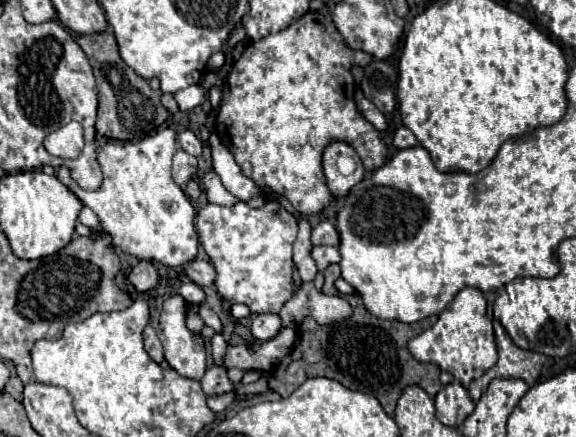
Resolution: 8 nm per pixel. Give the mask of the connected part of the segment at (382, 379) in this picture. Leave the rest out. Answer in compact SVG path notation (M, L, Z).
M347 296L349 304L353 306L351 318L331 324L331 326L319 326L311 316L307 316L299 326L299 346L293 348L293 352L277 366L273 372L273 378L269 382L269 388L283 398L287 398L303 380L311 376L327 376L331 380L341 382L345 388L359 390L373 394L383 410L393 416L399 396L407 386L417 384L419 370L417 362L407 350L407 342L415 336L413 330L423 332L429 328L429 324L435 324L437 316L429 316L415 324L403 324L395 320L381 320L369 314L361 302L359 296Z

